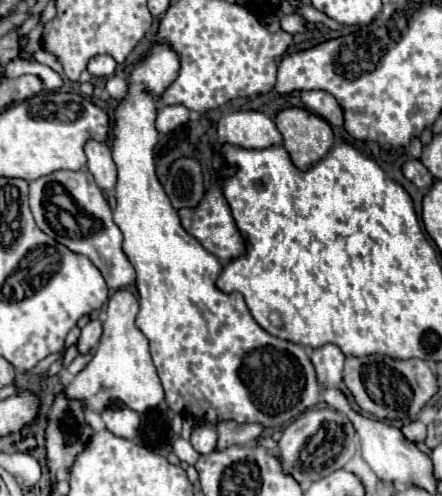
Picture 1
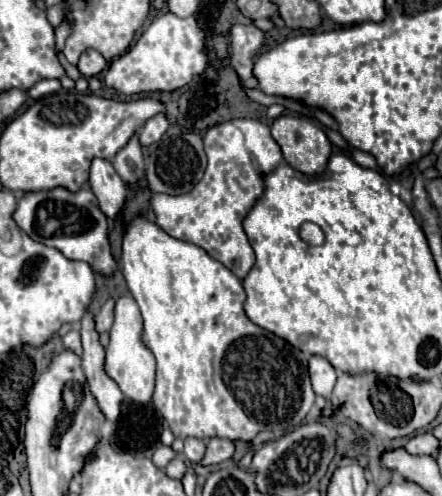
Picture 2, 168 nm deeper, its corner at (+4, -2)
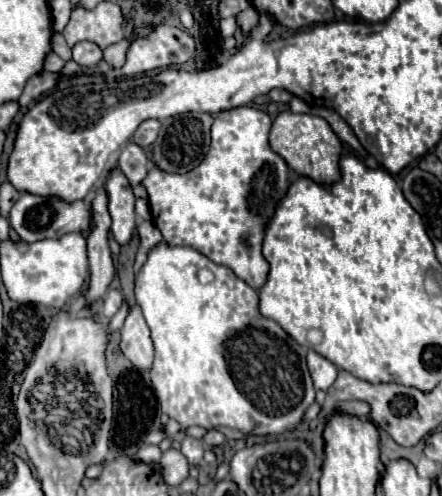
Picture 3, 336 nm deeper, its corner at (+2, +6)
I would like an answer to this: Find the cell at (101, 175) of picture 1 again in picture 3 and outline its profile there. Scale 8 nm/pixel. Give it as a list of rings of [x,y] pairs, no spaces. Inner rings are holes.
[[[115,166],[103,182],[107,194],[107,210],[111,214],[111,232],[119,244],[127,244],[135,230],[135,196],[129,180]]]

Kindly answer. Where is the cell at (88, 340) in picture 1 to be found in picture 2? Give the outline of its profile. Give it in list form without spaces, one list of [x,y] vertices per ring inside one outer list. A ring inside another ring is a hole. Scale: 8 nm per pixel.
[[[109,298],[105,304],[103,304],[103,308],[97,312],[97,316],[95,316],[95,322],[97,322],[97,332],[101,334],[101,332],[107,332],[109,328],[111,328],[111,324],[113,324],[113,318],[115,318],[115,300],[113,298]]]

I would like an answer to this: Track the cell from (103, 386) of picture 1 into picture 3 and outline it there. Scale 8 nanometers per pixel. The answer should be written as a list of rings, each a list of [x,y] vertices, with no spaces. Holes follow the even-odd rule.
[[[135,304],[131,306],[125,324],[121,328],[121,344],[119,344],[123,356],[139,370],[149,372],[155,356],[155,346],[151,340],[151,330],[147,328],[147,322],[143,320],[141,308]]]

